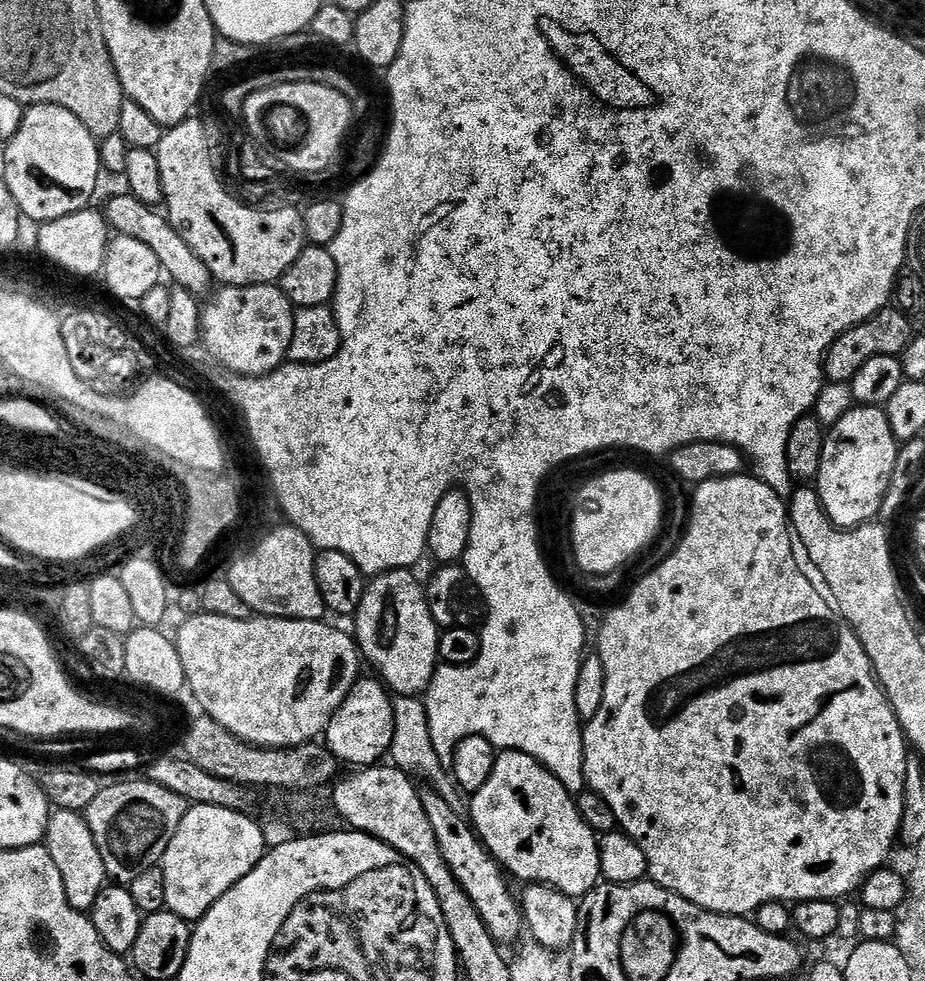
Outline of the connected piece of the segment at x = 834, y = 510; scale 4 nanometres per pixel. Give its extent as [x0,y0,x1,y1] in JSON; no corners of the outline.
[814,406,898,528]

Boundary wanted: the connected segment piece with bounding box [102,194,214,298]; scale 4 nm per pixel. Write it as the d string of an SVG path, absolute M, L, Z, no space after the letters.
M131 194L110 197L108 205L103 205L102 211L104 217L108 219L109 229L113 233L126 238L138 238L138 242L146 242L146 246L150 246L150 250L154 250L154 255L158 257L160 267L166 273L167 279L169 276L177 287L190 290L190 294L194 294L197 298L207 297L213 291L214 277L211 270L204 265L202 258L198 258L198 254L194 254L194 250L190 250L190 246L182 238L182 234L178 234L178 230L174 230L174 226L163 211L157 210L151 204L142 203Z

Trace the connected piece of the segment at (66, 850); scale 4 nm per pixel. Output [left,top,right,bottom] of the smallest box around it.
[46,811,110,912]

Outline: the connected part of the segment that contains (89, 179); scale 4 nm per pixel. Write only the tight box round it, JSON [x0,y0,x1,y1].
[2,104,102,222]

